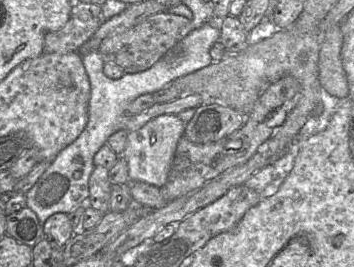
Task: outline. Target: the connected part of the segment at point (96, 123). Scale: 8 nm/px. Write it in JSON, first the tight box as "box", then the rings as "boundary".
{"box":[25,18,220,224],"boundary":[[[216,18],[215,21],[194,29],[151,68],[134,74],[125,73],[119,79],[110,79],[104,74],[105,62],[99,51],[82,56],[91,88],[87,125],[75,141],[60,151],[37,182],[25,193],[27,207],[37,214],[41,224],[54,213],[69,214],[80,205],[87,205],[89,179],[95,167],[94,155],[112,134],[121,130],[121,120],[128,114],[130,102],[140,95],[161,90],[175,79],[209,66],[213,62],[210,49],[220,38],[220,21]]]}

